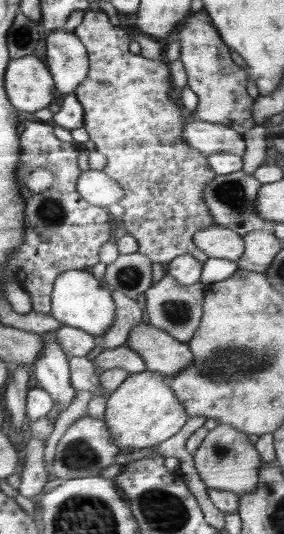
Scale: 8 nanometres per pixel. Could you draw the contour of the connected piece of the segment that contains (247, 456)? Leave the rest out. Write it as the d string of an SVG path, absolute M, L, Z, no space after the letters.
M220 424L213 428L201 442L193 455L194 468L200 480L215 490L235 492L238 496L255 491L259 484L261 456L255 446L249 442L249 436L229 424Z

